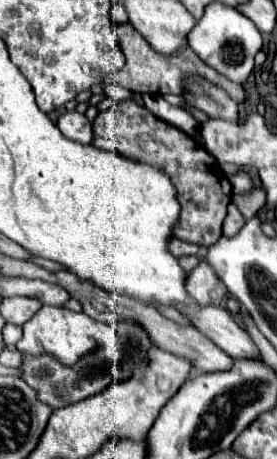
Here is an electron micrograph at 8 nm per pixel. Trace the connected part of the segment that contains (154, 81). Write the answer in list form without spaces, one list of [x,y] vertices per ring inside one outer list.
[[[129,23],[125,25],[115,25],[113,27],[115,31],[115,37],[117,37],[117,43],[123,47],[123,53],[125,53],[125,67],[111,73],[107,77],[107,83],[117,83],[119,87],[125,87],[133,93],[149,93],[149,95],[167,95],[167,93],[173,93],[173,95],[181,95],[183,91],[183,77],[185,75],[199,75],[199,77],[205,77],[207,81],[223,87],[237,103],[245,99],[245,89],[235,83],[231,83],[229,79],[225,79],[223,75],[219,75],[217,71],[213,71],[211,67],[207,67],[205,63],[201,63],[201,59],[193,53],[191,47],[181,47],[181,51],[177,51],[177,55],[157,55],[157,51],[153,51],[153,47],[149,47],[149,43],[137,33],[133,31],[133,27]]]

